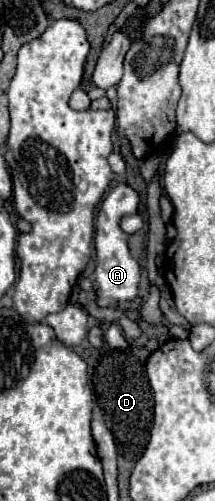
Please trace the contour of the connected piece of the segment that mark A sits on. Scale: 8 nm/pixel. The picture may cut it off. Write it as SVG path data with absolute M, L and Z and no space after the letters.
M115 184L103 198L103 204L97 214L95 226L95 250L97 250L97 268L95 268L95 282L97 282L97 306L111 306L117 302L129 302L137 296L139 286L139 264L131 258L127 248L127 234L119 228L119 220L125 214L135 214L139 204L139 196L127 184Z

